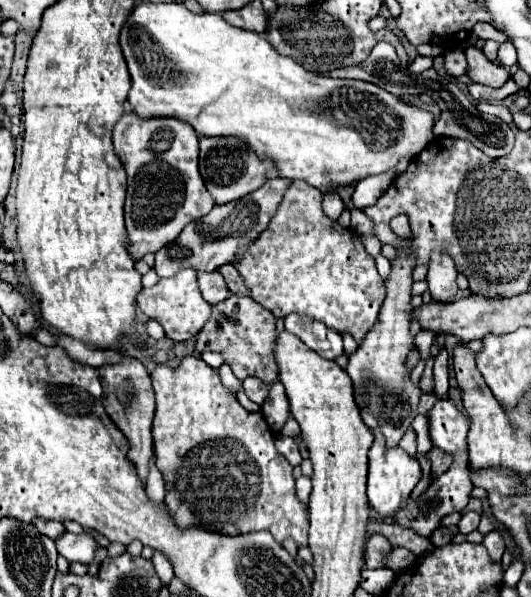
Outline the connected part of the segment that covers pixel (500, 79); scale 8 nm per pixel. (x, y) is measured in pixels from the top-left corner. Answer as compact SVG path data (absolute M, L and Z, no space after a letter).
M471 46L471 48L465 50L465 54L467 54L467 64L469 64L467 66L467 76L473 82L493 86L493 88L499 88L499 86L503 86L507 82L509 72L503 66L489 62L481 48Z

